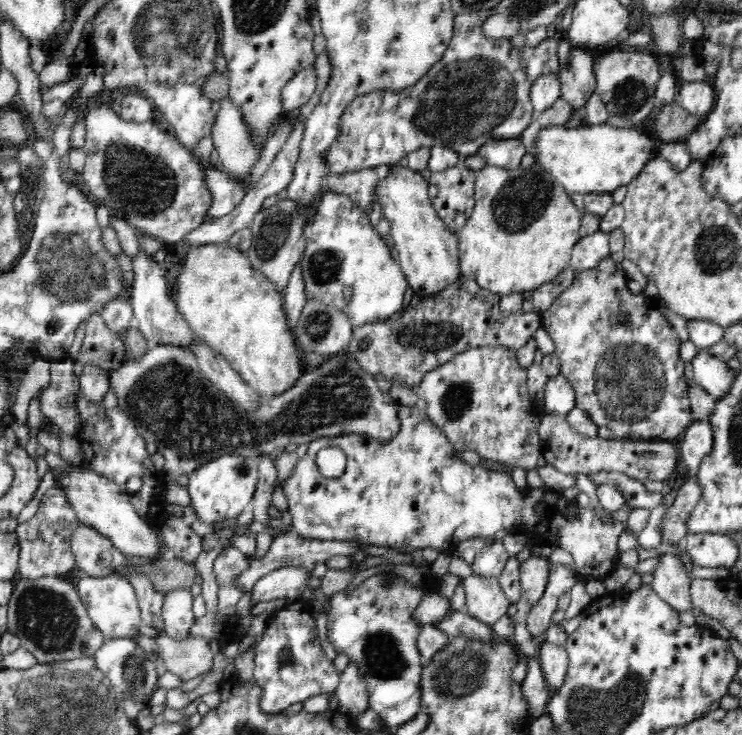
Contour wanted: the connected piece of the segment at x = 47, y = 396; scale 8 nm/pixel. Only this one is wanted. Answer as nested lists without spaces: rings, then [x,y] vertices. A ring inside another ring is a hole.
[[[73,359],[52,361],[50,364],[49,387],[41,392],[40,407],[46,420],[60,433],[77,438],[79,416],[74,405],[82,395],[79,378],[74,372]]]

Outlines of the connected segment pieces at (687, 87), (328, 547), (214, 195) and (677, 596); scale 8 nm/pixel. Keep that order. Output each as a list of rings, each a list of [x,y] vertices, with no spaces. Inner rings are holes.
[[[681,81],[677,92],[677,101],[688,113],[705,117],[712,112],[715,92],[712,83],[705,81]]]
[[[293,531],[274,536],[273,541],[271,542],[268,552],[264,555],[262,560],[252,560],[250,566],[238,576],[238,587],[243,590],[243,592],[252,592],[251,588],[254,586],[254,583],[261,579],[265,574],[276,570],[277,568],[284,568],[285,565],[299,565],[302,568],[306,569],[308,573],[308,587],[313,589],[318,589],[322,578],[316,577],[312,574],[314,566],[321,562],[322,560],[328,560],[332,556],[342,555],[342,556],[351,556],[357,551],[360,551],[360,546],[364,542],[356,542],[355,540],[342,540],[342,541],[321,541],[318,539],[309,539],[302,537],[301,535],[295,534]]]
[[[208,168],[206,172],[206,187],[209,189],[212,204],[205,212],[210,218],[220,218],[230,214],[244,199],[246,189],[236,182],[226,170]]]
[[[664,553],[659,560],[658,566],[652,571],[652,573],[653,581],[650,585],[652,585],[652,589],[655,590],[661,600],[670,604],[672,609],[675,609],[678,613],[693,610],[690,590],[692,578],[678,557],[675,557],[672,553]]]

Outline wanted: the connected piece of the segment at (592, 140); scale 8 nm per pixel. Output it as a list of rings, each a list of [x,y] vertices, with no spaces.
[[[608,124],[566,128],[556,126],[542,129],[537,134],[536,154],[540,166],[548,171],[568,195],[610,193],[628,187],[641,168],[656,156],[658,144],[641,130],[616,128]]]

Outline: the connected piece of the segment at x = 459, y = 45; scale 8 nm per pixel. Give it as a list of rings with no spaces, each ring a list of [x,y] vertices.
[[[492,9],[455,14],[453,35],[442,58],[425,72],[420,80],[402,91],[376,91],[357,96],[342,114],[336,141],[324,152],[324,167],[328,175],[347,175],[363,168],[394,166],[408,154],[420,148],[434,146],[450,148],[462,158],[474,156],[488,143],[518,139],[534,120],[531,84],[540,76],[559,72],[559,40],[546,38],[540,46],[522,50],[510,48],[510,40],[500,40],[483,32]]]

